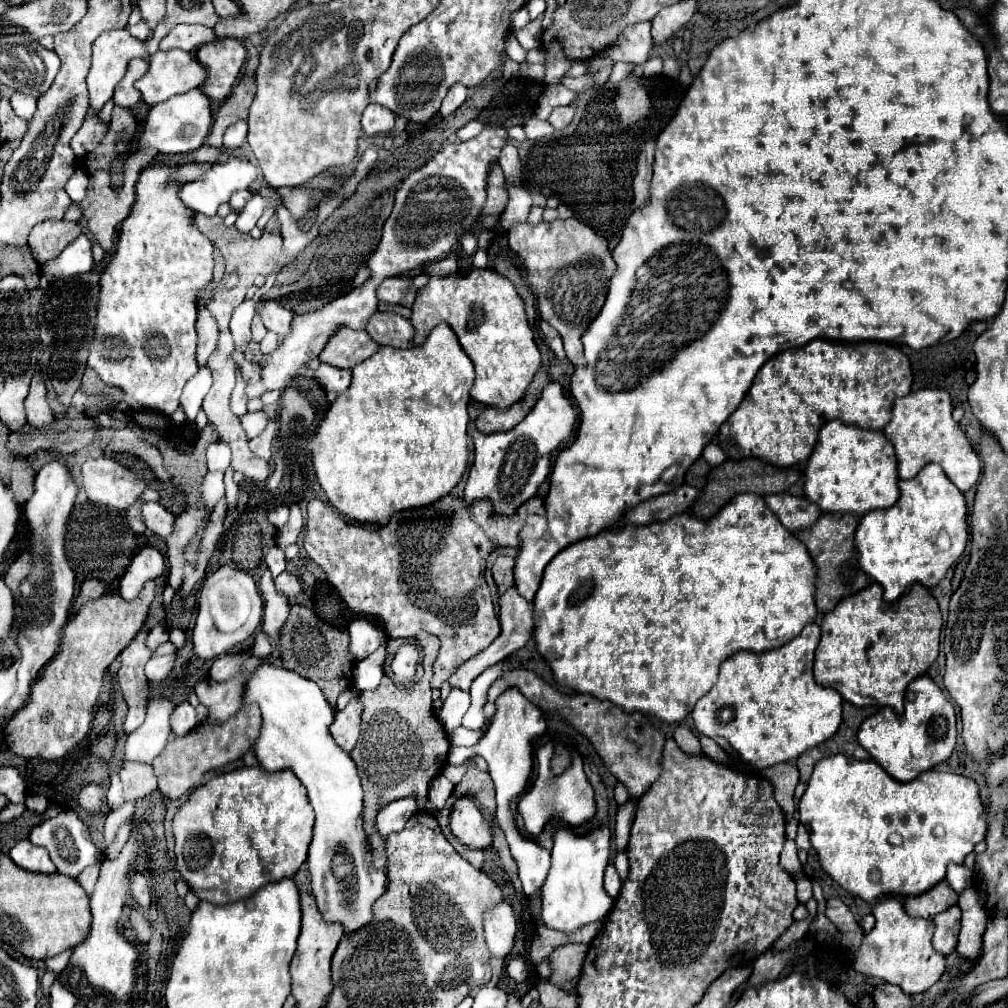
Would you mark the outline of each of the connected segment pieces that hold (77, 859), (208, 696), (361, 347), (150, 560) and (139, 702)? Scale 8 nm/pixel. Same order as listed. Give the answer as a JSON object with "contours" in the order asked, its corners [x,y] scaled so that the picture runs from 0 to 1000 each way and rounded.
{"contours":[[[[61,805],[57,811],[43,814],[41,818],[37,818],[31,828],[29,834],[33,838],[45,840],[51,848],[51,854],[57,858],[59,866],[68,868],[68,870],[76,870],[84,860],[94,858],[100,854],[100,848],[96,846],[96,840],[92,838],[86,820],[82,818],[82,814],[76,811],[74,805]]],[[[231,672],[223,678],[203,674],[193,680],[193,689],[197,697],[207,703],[205,711],[211,715],[223,715],[233,709],[239,701],[239,688],[243,688],[243,676],[239,676],[239,672]]],[[[338,324],[324,340],[320,350],[316,352],[318,360],[326,360],[336,366],[350,366],[358,358],[366,356],[376,346],[376,340],[372,340],[364,328],[350,328],[344,324]]],[[[154,543],[140,545],[130,555],[130,561],[126,563],[126,566],[124,566],[122,574],[120,574],[120,580],[118,580],[120,592],[124,596],[132,596],[146,576],[156,574],[162,568],[164,568],[164,555],[162,555],[162,551]]],[[[142,622],[140,628],[120,646],[120,664],[118,664],[118,680],[122,691],[128,693],[130,705],[144,705],[144,697],[148,691],[148,674],[142,668],[144,658],[150,652],[150,644],[144,640],[146,624]]]]}

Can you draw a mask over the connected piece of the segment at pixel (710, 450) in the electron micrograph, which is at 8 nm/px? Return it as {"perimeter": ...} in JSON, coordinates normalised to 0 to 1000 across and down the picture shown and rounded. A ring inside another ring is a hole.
{"perimeter":[[[703,439],[703,441],[699,443],[699,447],[697,447],[697,453],[699,453],[701,459],[705,459],[707,463],[719,459],[719,455],[721,455],[719,449],[717,449],[717,445],[715,445],[711,439]]]}

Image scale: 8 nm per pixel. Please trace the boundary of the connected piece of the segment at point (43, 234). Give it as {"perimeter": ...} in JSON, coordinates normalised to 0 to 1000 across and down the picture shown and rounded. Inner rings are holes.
{"perimeter":[[[53,217],[37,221],[29,231],[29,247],[33,257],[39,261],[55,257],[78,231],[80,223],[76,219]]]}

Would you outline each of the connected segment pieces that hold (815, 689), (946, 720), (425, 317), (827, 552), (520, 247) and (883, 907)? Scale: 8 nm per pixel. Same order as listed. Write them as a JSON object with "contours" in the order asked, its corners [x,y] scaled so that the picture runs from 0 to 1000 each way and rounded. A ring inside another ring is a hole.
{"contours":[[[[803,618],[789,634],[785,634],[781,640],[773,644],[759,648],[731,646],[729,650],[719,654],[715,658],[713,676],[699,691],[691,695],[686,707],[691,727],[705,731],[721,747],[733,749],[739,757],[743,757],[749,763],[761,763],[771,757],[787,755],[797,745],[807,743],[816,735],[824,733],[834,719],[836,691],[828,684],[818,684],[811,680],[807,674],[807,650],[811,638],[813,638],[813,620]]],[[[914,670],[898,688],[896,709],[890,711],[884,707],[884,703],[876,703],[858,713],[852,723],[852,737],[888,775],[906,775],[916,765],[922,765],[943,751],[949,737],[945,697],[920,670]]],[[[467,267],[467,271],[463,271],[463,273],[447,273],[447,275],[428,275],[428,279],[418,287],[418,291],[414,293],[414,297],[412,297],[412,301],[410,301],[410,313],[408,313],[408,316],[406,316],[408,320],[410,320],[410,324],[412,324],[412,344],[418,344],[420,340],[422,340],[422,334],[428,330],[428,326],[430,324],[434,324],[436,320],[443,320],[449,328],[451,328],[451,332],[453,332],[453,336],[455,336],[455,340],[457,340],[457,344],[459,344],[459,348],[465,352],[465,356],[469,358],[469,362],[471,362],[471,370],[473,370],[473,374],[471,374],[471,382],[469,382],[469,386],[467,386],[467,394],[473,398],[473,400],[477,400],[477,402],[493,402],[493,406],[505,406],[505,402],[511,402],[513,398],[517,398],[517,394],[521,394],[521,390],[523,390],[523,384],[527,382],[527,378],[529,378],[529,372],[533,370],[533,366],[535,366],[535,362],[537,362],[537,350],[535,350],[535,346],[533,346],[533,342],[531,342],[531,338],[529,338],[529,330],[527,330],[527,324],[525,324],[525,320],[523,320],[523,314],[521,314],[521,301],[519,301],[519,297],[513,293],[513,289],[511,289],[511,285],[507,283],[507,279],[503,277],[503,275],[499,275],[499,273],[495,273],[495,271],[491,271],[491,269],[487,269],[487,267]]],[[[818,509],[811,515],[811,519],[801,525],[791,529],[791,533],[801,541],[805,553],[809,555],[813,568],[811,568],[811,602],[820,608],[828,604],[828,600],[840,592],[846,590],[862,580],[862,572],[854,566],[850,559],[850,549],[848,549],[848,539],[846,539],[846,529],[850,525],[850,511],[832,511],[832,509]]],[[[570,215],[551,217],[547,221],[537,219],[535,223],[517,221],[507,225],[503,237],[505,245],[517,255],[519,265],[527,269],[523,279],[533,297],[537,316],[555,328],[561,340],[563,356],[570,364],[580,362],[576,332],[582,322],[586,322],[588,314],[592,314],[592,309],[596,309],[600,291],[604,289],[604,279],[612,265],[602,239]]],[[[886,890],[870,894],[866,898],[866,908],[870,916],[866,924],[856,930],[854,941],[848,945],[848,963],[860,969],[874,969],[880,975],[890,975],[902,987],[916,985],[930,975],[938,963],[938,949],[924,938],[926,916],[922,912],[902,910],[896,902],[896,896]]]]}

